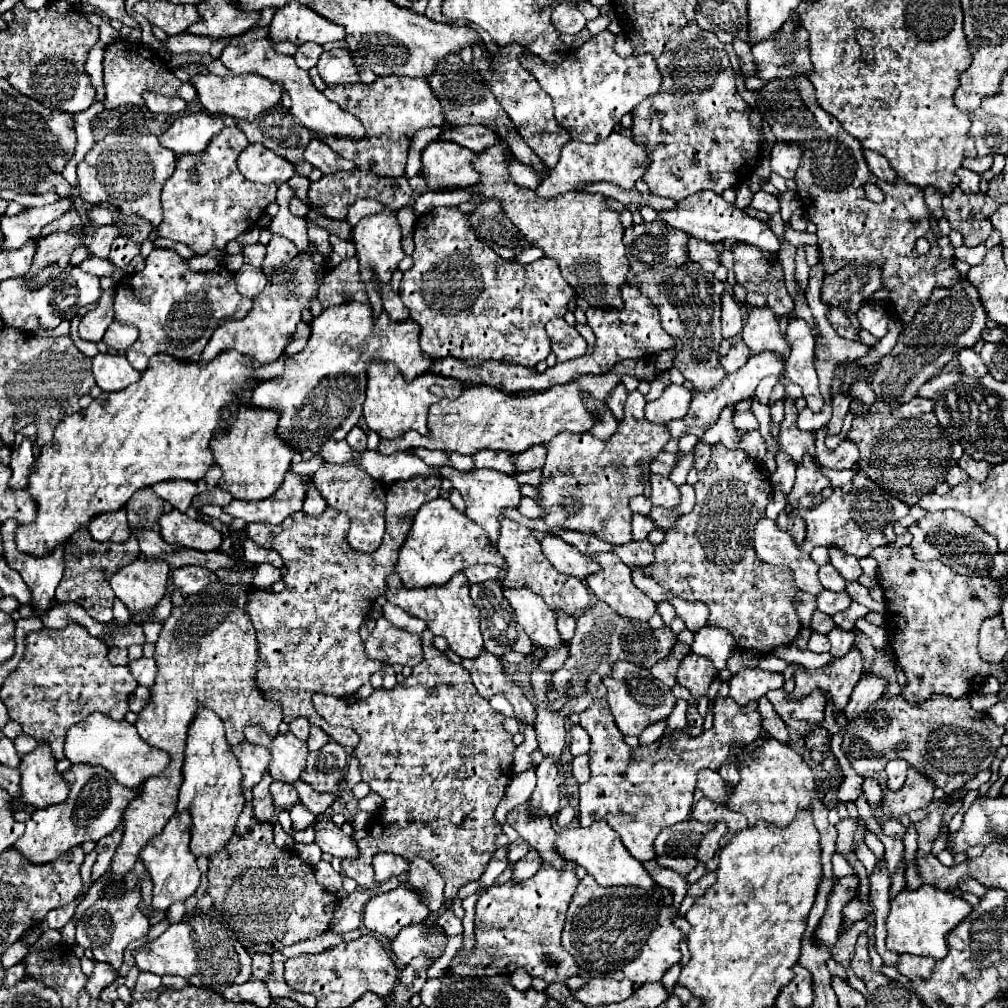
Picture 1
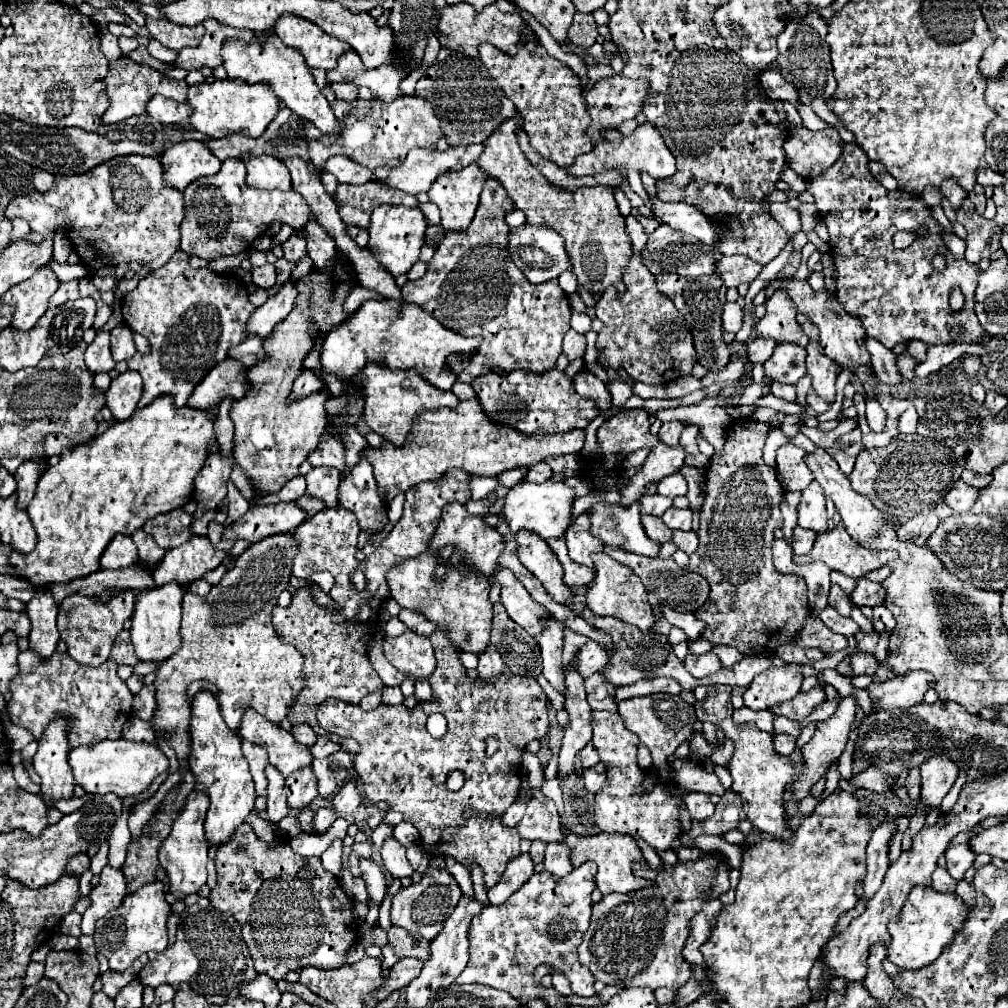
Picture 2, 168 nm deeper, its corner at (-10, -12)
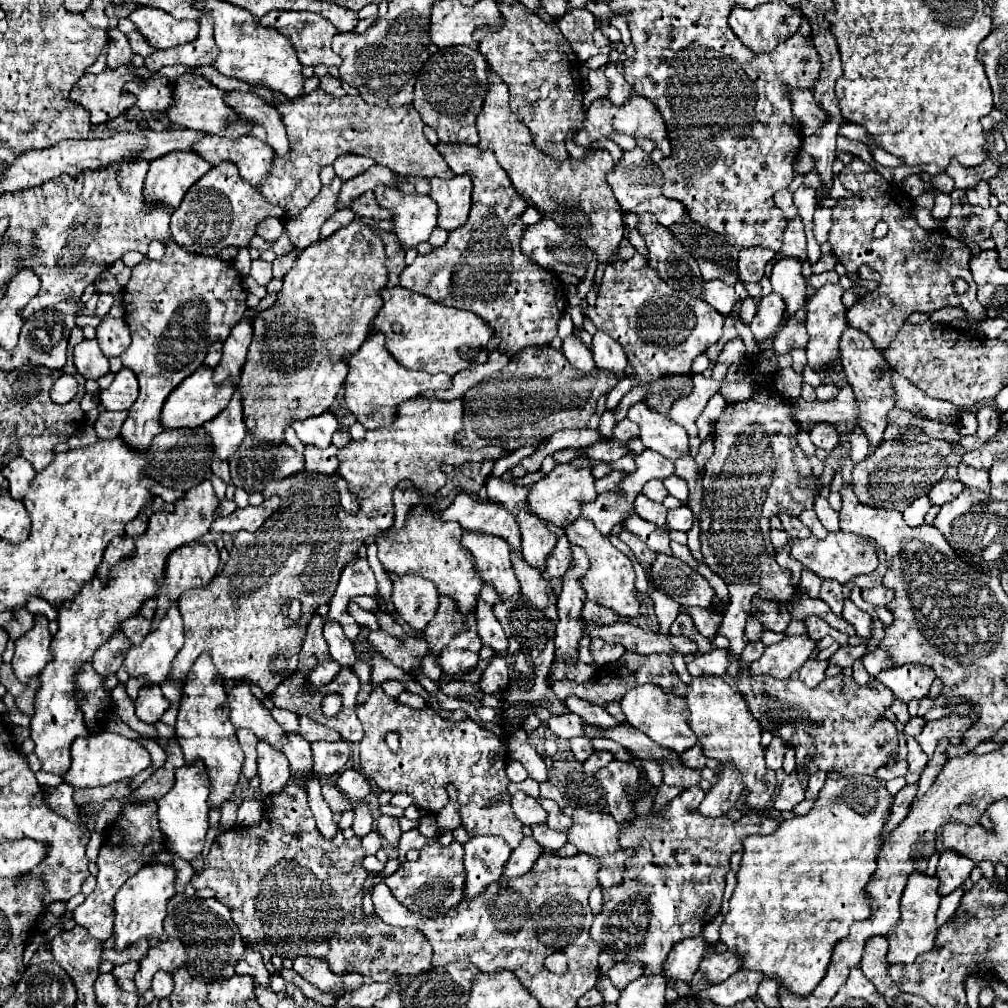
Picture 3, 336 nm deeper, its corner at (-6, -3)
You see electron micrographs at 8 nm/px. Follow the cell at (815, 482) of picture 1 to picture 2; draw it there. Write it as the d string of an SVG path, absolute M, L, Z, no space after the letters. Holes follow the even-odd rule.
M811 482L803 492L797 504L797 524L815 532L827 530L827 510L825 510L825 494L819 482Z

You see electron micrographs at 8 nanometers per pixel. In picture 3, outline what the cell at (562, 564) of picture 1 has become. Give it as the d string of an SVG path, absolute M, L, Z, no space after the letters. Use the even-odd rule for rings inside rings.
M547 525L555 535L557 535L557 545L551 551L551 557L547 557L547 565L545 565L545 573L553 579L563 579L565 571L571 567L571 545L563 533L561 527L557 525Z

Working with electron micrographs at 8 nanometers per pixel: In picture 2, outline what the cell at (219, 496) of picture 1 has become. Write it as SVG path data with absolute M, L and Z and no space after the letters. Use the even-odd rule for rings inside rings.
M229 482L227 488L229 488L229 492L227 492L227 518L229 520L237 520L237 518L241 518L249 510L251 502L247 502L241 496L241 492L233 486L233 482Z

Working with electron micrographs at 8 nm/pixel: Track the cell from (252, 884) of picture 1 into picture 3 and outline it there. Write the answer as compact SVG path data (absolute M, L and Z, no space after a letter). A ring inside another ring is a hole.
M289 781L287 789L266 799L257 825L229 829L213 841L213 847L203 861L203 871L193 875L191 885L195 889L215 889L217 899L231 909L241 937L247 941L263 941L273 955L289 959L295 955L321 957L329 963L333 973L361 973L373 977L377 983L383 983L393 975L417 975L431 969L431 945L419 929L391 927L375 915L365 915L361 903L363 883L371 871L363 867L365 851L361 847L361 839L353 837L341 847L335 847L331 841L323 841L310 812L305 787Z

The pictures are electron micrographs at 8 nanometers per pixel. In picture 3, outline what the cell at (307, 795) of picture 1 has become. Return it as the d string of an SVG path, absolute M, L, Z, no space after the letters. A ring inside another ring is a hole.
M345 769L341 773L341 777L337 779L337 787L351 797L351 801L361 801L371 793L371 785L367 781L367 777L363 777L359 771L355 769Z

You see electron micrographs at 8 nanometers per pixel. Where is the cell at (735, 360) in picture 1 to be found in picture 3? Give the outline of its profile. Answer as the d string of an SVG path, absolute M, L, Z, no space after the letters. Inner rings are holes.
M777 293L761 297L757 313L751 321L751 331L753 331L755 339L765 341L777 329L779 321L783 319L783 313L785 313L783 297L779 297Z

